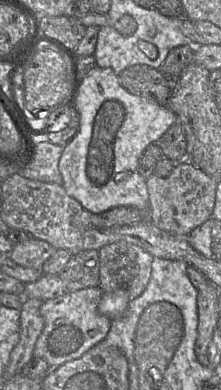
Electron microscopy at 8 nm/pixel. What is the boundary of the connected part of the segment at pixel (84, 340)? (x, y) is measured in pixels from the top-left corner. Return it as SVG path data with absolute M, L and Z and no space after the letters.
M95 286L67 292L60 297L43 302L40 313L44 320L44 328L35 344L33 357L45 360L50 367L58 367L80 358L104 340L111 328L112 319L98 310L102 295L102 289Z

